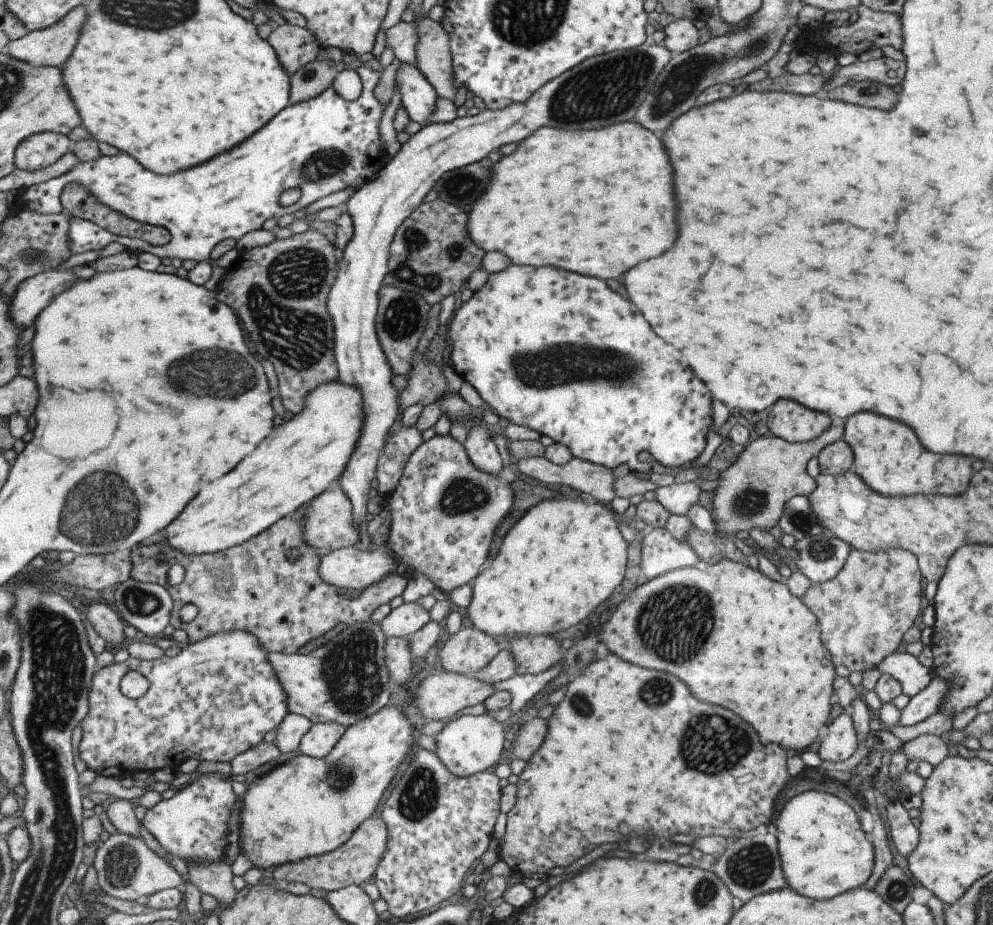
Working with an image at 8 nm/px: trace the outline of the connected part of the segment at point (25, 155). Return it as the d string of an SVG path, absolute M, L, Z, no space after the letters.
M54 132L28 136L16 148L17 168L28 171L45 168L68 152L70 143L65 135Z

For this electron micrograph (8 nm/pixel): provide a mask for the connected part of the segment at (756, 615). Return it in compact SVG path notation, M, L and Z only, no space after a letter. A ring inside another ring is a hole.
M719 559L715 564L707 565L705 569L701 570L691 566L667 571L641 585L637 585L619 600L621 602L617 603L614 612L602 625L597 635L599 642L603 642L609 652L629 664L637 664L637 666L645 666L645 668L655 668L655 670L663 670L663 672L669 672L669 674L677 676L689 688L689 692L693 696L697 696L697 700L723 706L727 710L731 708L733 714L741 716L741 720L745 720L747 724L751 724L755 728L755 732L759 734L761 744L775 742L779 746L787 746L785 750L789 754L799 754L805 751L805 748L812 742L818 740L820 734L825 729L825 722L827 722L829 709L832 706L829 704L829 696L833 694L831 682L833 682L835 677L833 671L835 662L820 639L820 628L817 619L803 604L801 599L789 593L784 582L773 581L761 573L759 569L751 568L748 564L743 565L739 561Z

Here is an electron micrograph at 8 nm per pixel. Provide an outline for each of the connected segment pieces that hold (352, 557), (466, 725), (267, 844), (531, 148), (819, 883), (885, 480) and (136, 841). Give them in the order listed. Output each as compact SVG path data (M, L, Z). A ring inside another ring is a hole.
M386 545L371 546L371 552L363 552L353 547L336 548L320 555L317 565L319 578L335 588L361 590L370 584L380 581L384 574L395 571L397 565L393 551Z
M491 714L462 715L459 718L447 720L443 728L434 735L435 749L432 751L439 762L458 777L468 777L486 768L493 767L500 761L505 740L503 726L492 720Z
M391 703L348 726L326 756L293 756L246 785L238 812L238 842L251 867L267 870L271 866L295 863L307 857L326 854L341 846L355 827L375 812L379 798L383 796L387 784L391 782L397 766L405 758L416 736L416 728L410 725L398 706Z
M634 120L614 125L607 125L599 130L557 130L557 128L541 127L530 132L516 144L517 148L509 154L503 156L499 162L495 162L489 168L489 182L481 196L470 202L470 206L465 209L466 235L473 241L473 244L485 253L501 252L505 254L513 264L527 264L527 266L557 266L565 268L569 272L577 272L583 276L595 276L601 280L609 278L619 278L627 268L641 260L649 260L653 256L659 256L669 244L673 242L675 236L675 226L673 226L673 216L675 216L675 202L673 202L673 192L671 192L671 168L665 156L665 150L661 148L661 142L656 134L647 130L644 126Z
M804 791L791 797L775 820L780 870L797 894L827 900L845 890L859 888L869 878L874 850L861 830L855 812L841 799L821 791Z
M859 412L849 416L844 424L843 440L850 446L854 456L851 470L861 477L869 488L885 496L907 496L907 494L945 494L955 496L965 492L967 482L971 478L971 462L965 456L953 456L953 454L931 454L927 452L915 438L909 426L889 420L885 416L877 416L873 412Z
M123 833L109 835L88 856L96 873L97 886L105 894L124 901L143 901L144 898L163 889L182 884L182 876L171 864L150 850L139 837Z

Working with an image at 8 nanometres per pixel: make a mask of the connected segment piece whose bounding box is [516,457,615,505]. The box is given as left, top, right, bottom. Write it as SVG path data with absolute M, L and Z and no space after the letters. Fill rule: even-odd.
M527 457L520 458L516 466L523 476L534 478L538 483L559 484L561 489L582 494L605 505L613 500L612 482L615 479L611 477L611 470L601 465L575 457L571 457L564 465L551 464L545 457Z

